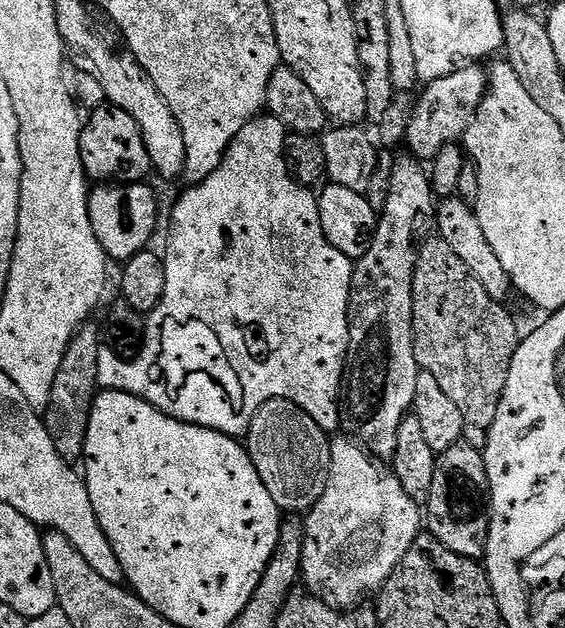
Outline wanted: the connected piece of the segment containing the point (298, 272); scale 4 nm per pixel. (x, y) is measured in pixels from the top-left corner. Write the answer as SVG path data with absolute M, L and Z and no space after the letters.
M260 115L245 127L241 127L241 131L235 136L233 143L223 156L223 162L219 164L217 171L213 171L213 175L209 175L209 179L205 179L200 185L184 188L184 193L180 195L179 202L176 203L175 210L171 213L171 238L167 241L167 253L164 252L162 254L163 266L165 267L165 295L161 299L159 306L146 318L145 332L142 334L142 336L144 335L143 350L140 351L139 358L137 358L136 361L122 361L121 358L115 357L113 350L107 349L107 347L100 348L99 354L97 355L97 385L100 390L116 389L122 393L140 397L141 400L149 402L154 409L160 409L161 412L168 413L171 417L176 417L178 421L187 421L190 425L200 425L206 429L216 429L218 433L226 433L227 436L234 438L246 434L248 427L253 423L253 415L257 415L259 408L265 403L269 403L269 399L289 399L293 403L297 403L297 407L301 407L301 411L308 413L317 423L317 427L324 429L328 435L335 435L340 432L341 390L345 385L347 344L349 343L349 319L347 318L347 312L349 311L349 299L351 298L351 271L353 261L352 258L341 255L341 251L337 251L337 247L333 247L333 243L329 243L329 239L325 239L325 231L321 231L319 198L308 186L301 185L295 180L292 166L286 158L288 136L289 130L287 130L277 118L270 115Z

